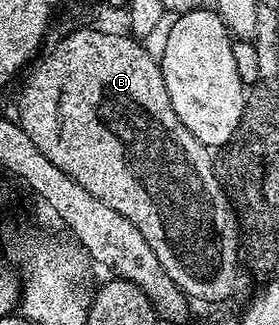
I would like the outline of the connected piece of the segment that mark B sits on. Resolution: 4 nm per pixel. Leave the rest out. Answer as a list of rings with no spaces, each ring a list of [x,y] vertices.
[[[99,26],[89,28],[79,28],[76,32],[70,32],[60,44],[54,45],[50,49],[51,53],[40,62],[35,68],[35,73],[27,80],[27,85],[23,88],[23,93],[19,96],[19,104],[23,107],[23,117],[21,123],[25,134],[33,138],[33,146],[57,166],[57,170],[65,170],[77,186],[85,186],[93,198],[101,198],[105,206],[113,206],[117,214],[125,214],[137,230],[141,230],[145,242],[149,242],[153,254],[157,254],[157,262],[165,266],[165,274],[177,282],[177,286],[183,295],[195,300],[231,300],[234,296],[246,297],[252,291],[251,276],[247,273],[247,268],[241,259],[237,258],[237,246],[241,230],[235,225],[232,214],[228,211],[227,203],[220,196],[219,188],[215,187],[215,180],[212,180],[213,152],[207,145],[197,139],[189,129],[183,125],[181,118],[177,118],[177,110],[173,110],[169,90],[165,90],[165,78],[158,59],[151,57],[151,52],[146,48],[146,43],[140,42],[134,35],[126,34],[122,36],[119,32],[102,32]]]

